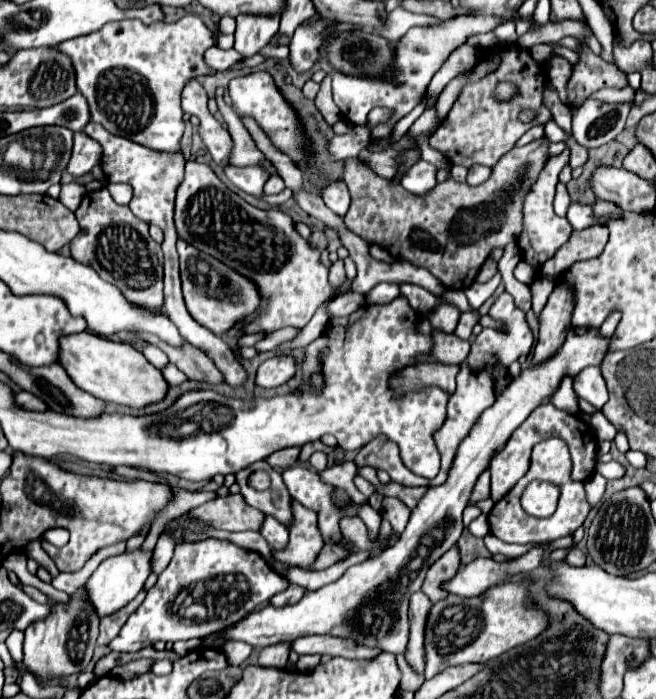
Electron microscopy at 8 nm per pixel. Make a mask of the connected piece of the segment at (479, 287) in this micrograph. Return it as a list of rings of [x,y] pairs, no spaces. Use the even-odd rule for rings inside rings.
[[[496,274],[490,282],[486,282],[486,284],[478,284],[478,282],[472,282],[464,292],[466,292],[466,298],[468,298],[468,304],[476,310],[476,308],[480,308],[492,294],[494,294],[494,290],[498,288],[498,284],[500,284],[500,274]]]

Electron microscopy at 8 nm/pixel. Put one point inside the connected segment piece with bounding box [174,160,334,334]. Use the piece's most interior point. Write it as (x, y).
(263, 245)

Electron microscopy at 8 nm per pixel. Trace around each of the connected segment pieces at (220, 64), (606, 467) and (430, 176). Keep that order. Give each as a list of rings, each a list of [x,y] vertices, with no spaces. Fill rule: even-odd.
[[[210,48],[206,54],[204,54],[204,58],[206,58],[206,64],[210,66],[210,68],[214,68],[214,70],[218,70],[218,72],[222,72],[222,70],[228,70],[232,64],[236,64],[236,62],[240,62],[240,60],[244,60],[236,50],[220,50],[220,48]]]
[[[608,462],[608,464],[598,464],[596,466],[596,472],[600,472],[606,480],[616,480],[616,478],[622,478],[624,474],[624,466],[620,466],[618,462]]]
[[[424,160],[414,164],[410,172],[402,172],[400,186],[412,194],[424,194],[436,184],[436,168]]]

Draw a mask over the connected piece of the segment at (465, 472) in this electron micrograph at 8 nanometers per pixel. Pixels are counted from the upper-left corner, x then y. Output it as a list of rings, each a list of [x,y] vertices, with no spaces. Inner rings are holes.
[[[572,328],[564,344],[552,358],[544,360],[542,364],[526,366],[518,378],[510,380],[510,384],[502,390],[496,402],[482,412],[470,434],[460,442],[446,482],[426,490],[426,494],[418,500],[416,508],[412,508],[408,526],[396,544],[386,548],[382,554],[358,564],[356,570],[354,566],[348,568],[336,582],[326,584],[314,592],[306,592],[296,604],[284,608],[268,606],[260,612],[246,616],[246,620],[238,622],[234,628],[228,628],[218,636],[204,638],[202,644],[210,644],[216,638],[226,636],[230,640],[248,642],[254,648],[264,648],[280,642],[292,642],[308,634],[332,634],[358,640],[358,644],[378,646],[384,652],[404,654],[410,632],[410,592],[416,592],[422,586],[426,570],[434,564],[434,560],[438,560],[458,542],[464,530],[462,510],[470,504],[470,494],[478,476],[488,468],[492,456],[508,442],[510,434],[530,416],[530,412],[554,394],[562,378],[576,376],[586,366],[598,366],[604,360],[608,346],[610,338],[604,338],[598,328]],[[372,600],[374,604],[386,602],[388,608],[376,608],[372,620],[360,620],[360,608],[368,606]]]

